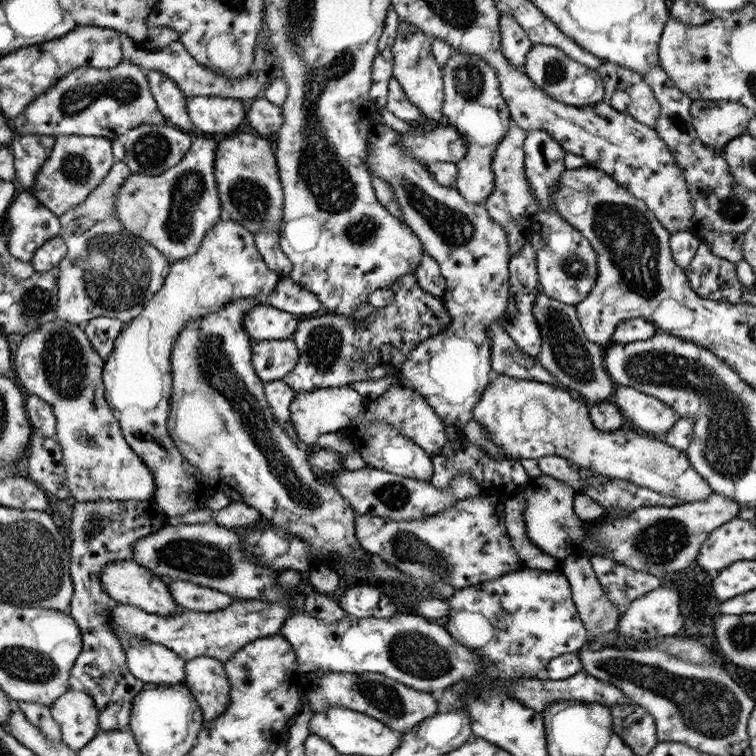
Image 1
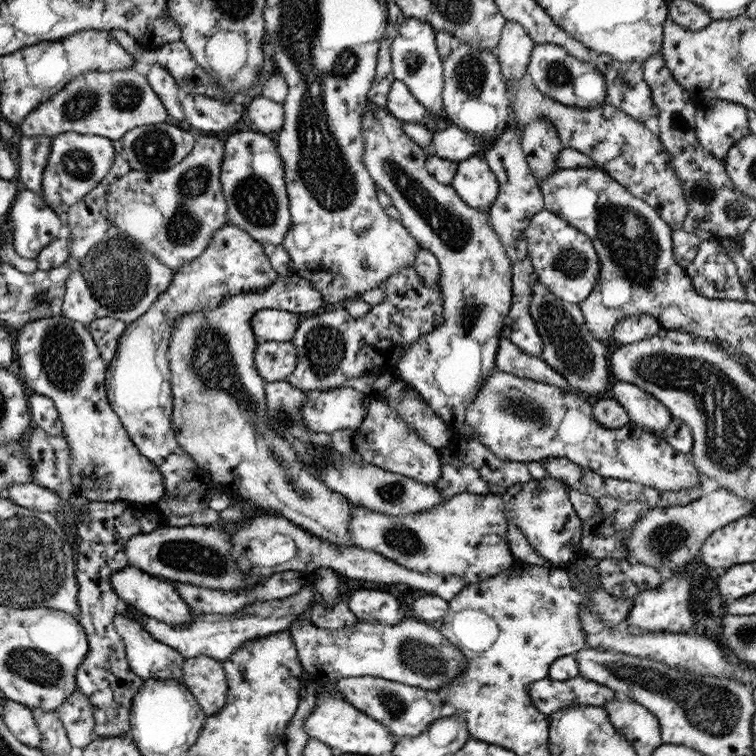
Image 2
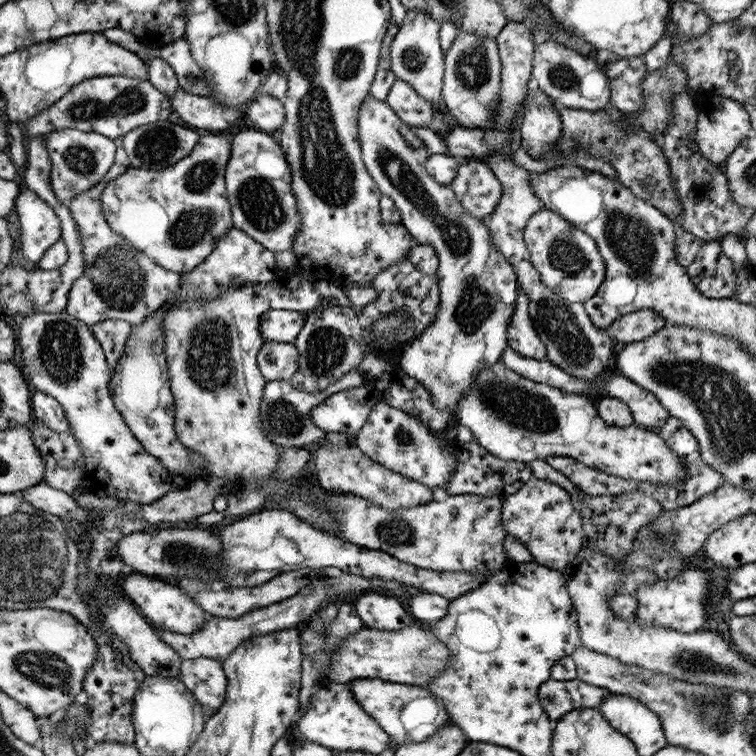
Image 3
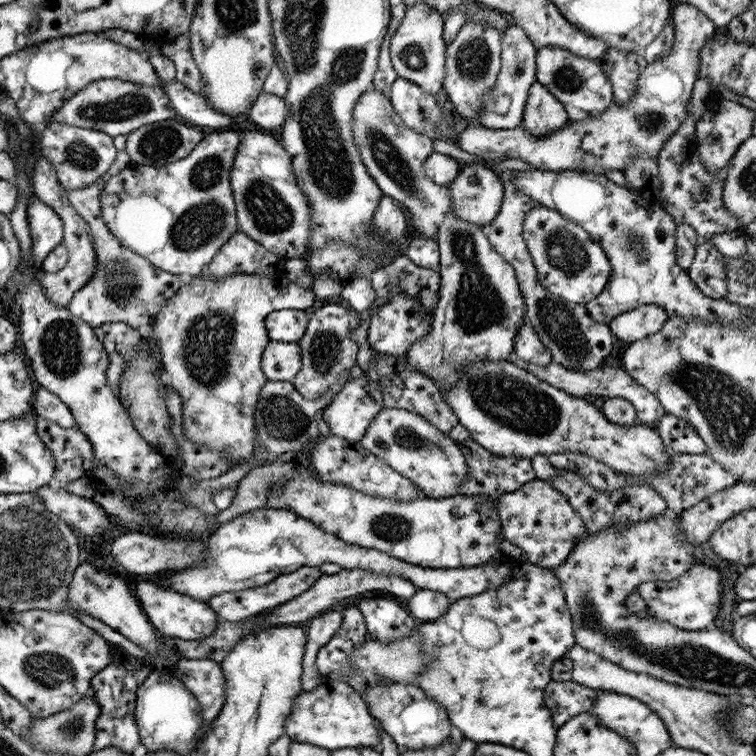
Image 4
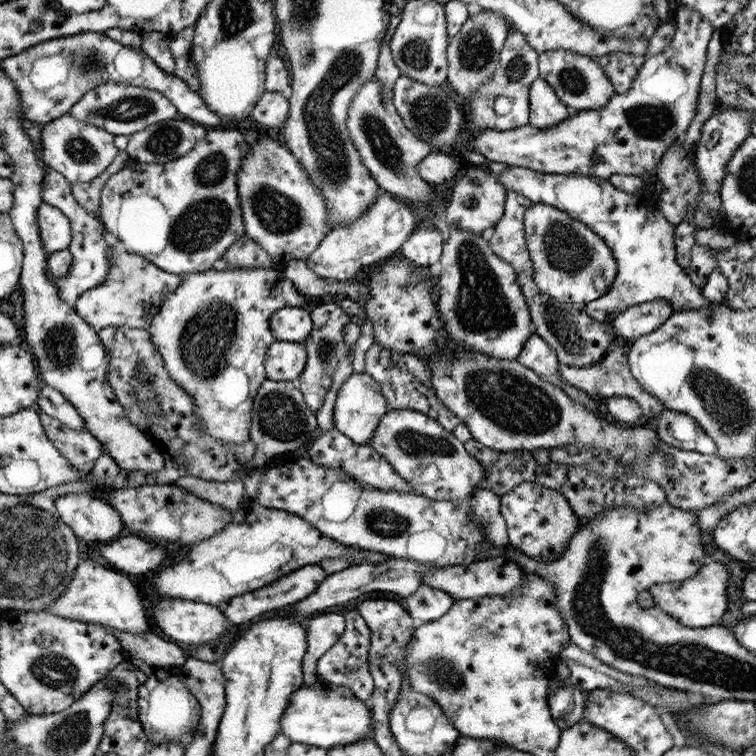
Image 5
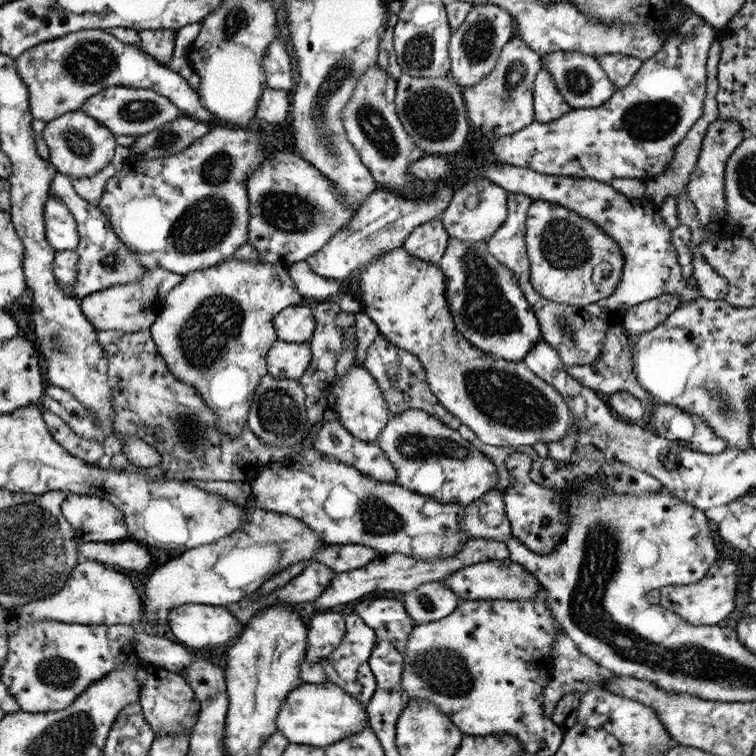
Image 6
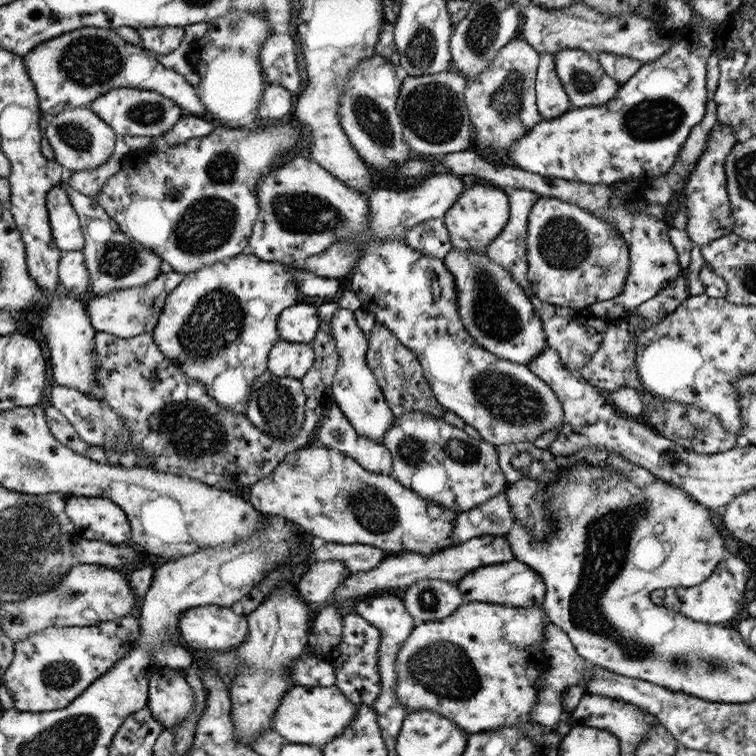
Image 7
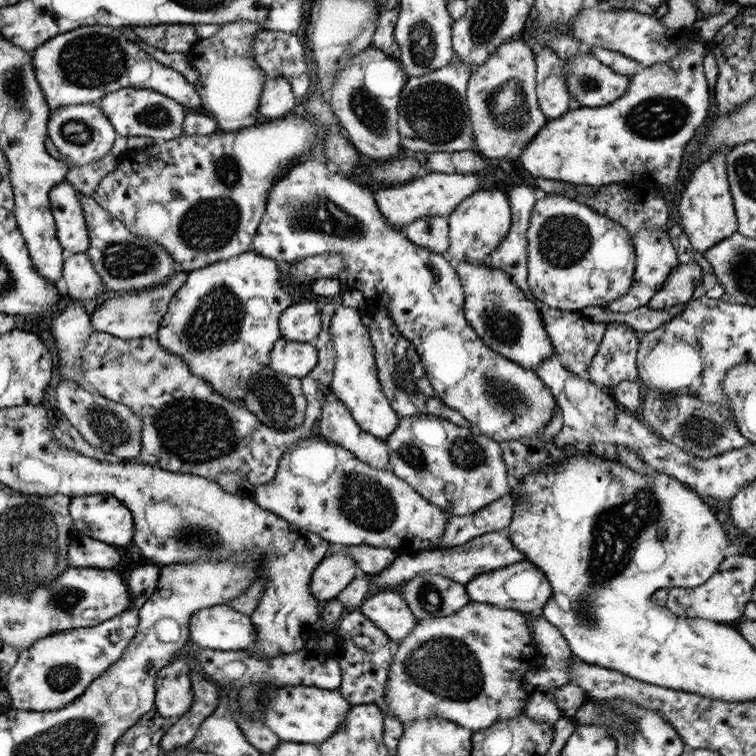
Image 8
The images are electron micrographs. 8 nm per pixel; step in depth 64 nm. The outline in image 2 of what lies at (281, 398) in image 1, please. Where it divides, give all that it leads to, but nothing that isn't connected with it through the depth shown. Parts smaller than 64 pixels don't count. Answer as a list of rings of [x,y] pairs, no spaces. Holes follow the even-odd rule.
[[[286,381],[264,384],[266,422],[269,428],[291,443],[295,438],[301,443],[331,446],[330,434],[311,433],[302,422],[301,408],[310,393],[290,386]]]

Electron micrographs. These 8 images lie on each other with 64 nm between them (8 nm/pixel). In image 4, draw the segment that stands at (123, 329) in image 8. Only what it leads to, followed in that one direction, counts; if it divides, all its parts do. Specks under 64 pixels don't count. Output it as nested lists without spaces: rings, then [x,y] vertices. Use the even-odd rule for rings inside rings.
[[[116,151],[111,166],[96,181],[67,192],[69,204],[89,225],[97,264],[95,274],[73,294],[73,298],[66,305],[66,310],[75,318],[87,323],[92,329],[105,322],[119,321],[147,334],[150,332],[150,322],[153,316],[163,306],[163,302],[171,298],[183,285],[185,278],[153,266],[146,258],[121,246],[121,242],[107,230],[100,212],[101,187],[106,179],[123,170],[128,164],[129,157],[125,151]]]

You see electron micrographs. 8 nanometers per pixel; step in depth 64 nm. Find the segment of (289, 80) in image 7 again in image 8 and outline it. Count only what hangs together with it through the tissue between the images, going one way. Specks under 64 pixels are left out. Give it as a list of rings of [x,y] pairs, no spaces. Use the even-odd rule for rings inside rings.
[[[261,29],[257,31],[257,37],[253,38],[251,52],[253,52],[253,60],[266,77],[279,76],[287,79],[298,102],[307,98],[309,88],[311,88],[312,70],[309,70],[307,51],[305,51],[305,46],[299,42],[298,35],[291,36],[287,32]]]

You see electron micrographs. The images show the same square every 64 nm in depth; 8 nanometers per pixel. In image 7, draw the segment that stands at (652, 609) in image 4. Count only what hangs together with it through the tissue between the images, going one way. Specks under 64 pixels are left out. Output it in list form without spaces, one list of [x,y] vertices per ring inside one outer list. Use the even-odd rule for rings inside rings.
[[[726,554],[725,557],[714,566],[713,572],[697,586],[669,587],[663,589],[663,600],[661,605],[667,610],[679,613],[694,622],[704,624],[718,624],[731,620],[739,610],[743,602],[743,592],[747,586],[747,580],[751,578],[749,564],[739,556]]]

